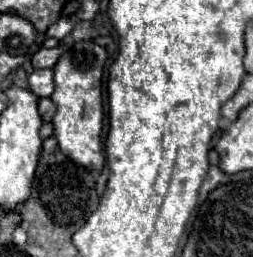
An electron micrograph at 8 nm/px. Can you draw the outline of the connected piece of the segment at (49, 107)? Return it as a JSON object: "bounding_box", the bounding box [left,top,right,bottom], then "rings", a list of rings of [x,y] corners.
{"bounding_box":[38,97,56,121],"rings":[[[46,97],[46,99],[40,99],[38,101],[38,113],[40,113],[40,117],[42,117],[42,121],[52,121],[52,117],[54,117],[54,113],[56,113],[56,105]]]}

